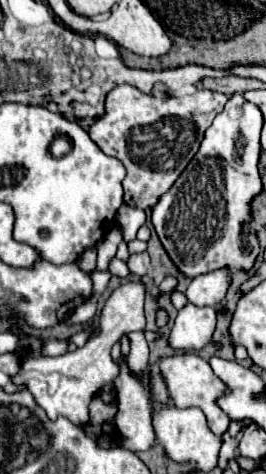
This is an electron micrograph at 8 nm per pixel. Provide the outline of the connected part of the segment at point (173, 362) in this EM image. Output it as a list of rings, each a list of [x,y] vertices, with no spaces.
[[[180,352],[176,356],[162,358],[160,372],[164,372],[164,378],[168,380],[168,392],[172,396],[172,402],[178,408],[188,408],[188,406],[200,408],[206,414],[208,426],[218,436],[228,430],[228,426],[230,426],[228,416],[224,416],[224,412],[220,412],[220,408],[216,408],[216,398],[222,396],[224,392],[228,392],[228,388],[224,388],[224,382],[212,372],[212,368],[206,360],[202,360],[200,356],[196,356],[192,352]]]

